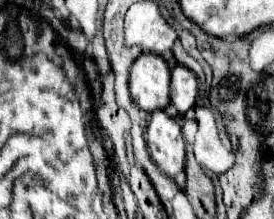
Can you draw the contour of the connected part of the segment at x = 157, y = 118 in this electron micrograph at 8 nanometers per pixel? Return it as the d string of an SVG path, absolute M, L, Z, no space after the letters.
M154 111L146 129L146 145L152 161L168 177L176 177L184 171L184 137L176 119L164 111Z

